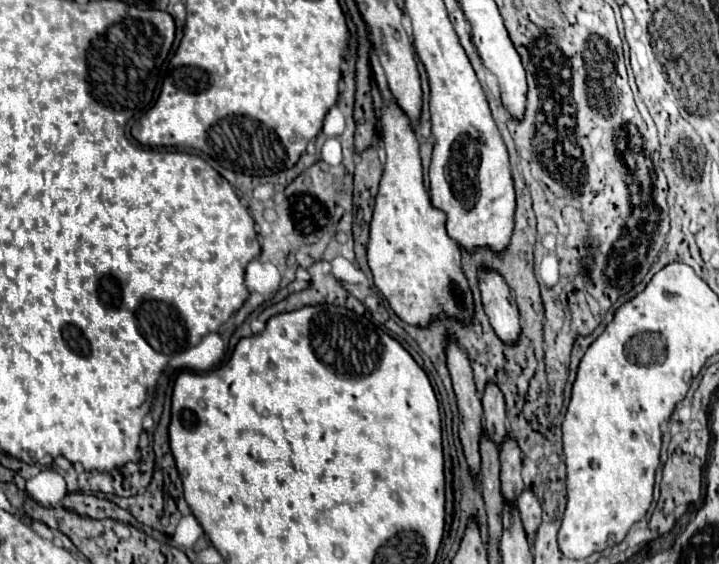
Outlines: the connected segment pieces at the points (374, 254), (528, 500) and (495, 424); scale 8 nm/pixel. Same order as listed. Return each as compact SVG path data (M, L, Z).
M390 97L388 105L382 101L378 121L386 149L386 167L376 195L368 241L368 265L374 283L388 299L394 313L410 325L426 325L438 313L450 313L462 321L470 321L474 305L466 277L460 269L460 249L446 233L446 217L430 205L422 185L418 137L410 117L400 109L396 99Z
M528 487L528 489L524 489L524 491L518 495L516 503L518 503L520 515L522 515L524 529L526 529L528 537L530 537L530 539L534 539L536 529L538 529L538 525L540 525L540 515L542 515L540 501L538 501L536 493L534 493L534 491Z
M486 383L486 389L482 393L482 407L484 431L496 445L500 445L506 437L506 405L504 395L496 383Z

